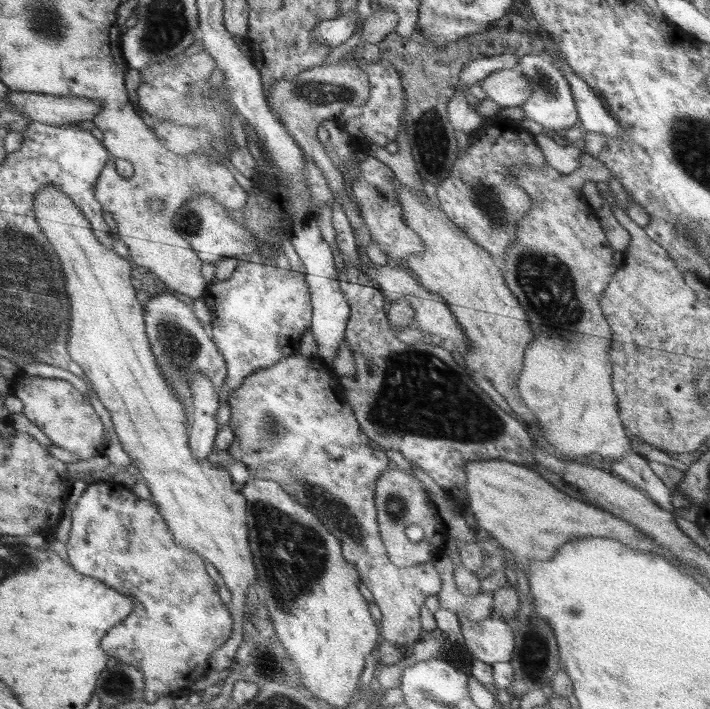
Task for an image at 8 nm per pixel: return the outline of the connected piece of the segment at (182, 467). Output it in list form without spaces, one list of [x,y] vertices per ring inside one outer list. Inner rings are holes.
[[[47,184],[39,190],[33,208],[42,232],[52,242],[66,272],[72,320],[67,342],[70,358],[82,368],[84,379],[90,381],[92,390],[110,413],[122,449],[129,455],[132,464],[138,467],[141,478],[149,486],[152,501],[172,531],[175,543],[186,550],[197,552],[206,562],[212,562],[221,574],[222,582],[232,592],[230,604],[234,605],[230,606],[242,608],[248,587],[251,584],[256,586],[258,582],[248,540],[246,499],[240,491],[234,489],[232,477],[223,466],[212,466],[207,458],[196,460],[188,447],[190,418],[186,407],[180,403],[172,386],[168,386],[160,367],[156,365],[155,355],[152,354],[145,333],[144,311],[135,295],[139,280],[130,274],[132,267],[126,259],[98,242],[80,207],[55,186]]]

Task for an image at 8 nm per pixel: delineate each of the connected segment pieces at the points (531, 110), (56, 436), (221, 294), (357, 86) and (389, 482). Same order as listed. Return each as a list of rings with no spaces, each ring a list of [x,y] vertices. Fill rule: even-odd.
[[[546,52],[519,57],[517,67],[514,69],[527,78],[532,89],[531,95],[520,105],[524,112],[524,119],[534,120],[534,122],[556,131],[559,128],[569,129],[576,124],[579,116],[570,85],[559,69],[550,61]]]
[[[24,371],[14,380],[12,395],[18,397],[24,405],[26,418],[42,429],[42,432],[54,445],[68,452],[74,452],[79,460],[90,460],[92,456],[104,451],[104,428],[88,398],[78,392],[70,382],[56,379],[28,376]]]
[[[254,258],[248,262],[241,262],[228,280],[207,285],[201,297],[211,310],[211,339],[224,357],[227,368],[225,382],[232,390],[238,389],[243,380],[256,373],[256,370],[275,366],[283,358],[297,355],[302,334],[311,326],[313,308],[306,281],[294,271],[276,267],[274,259]]]
[[[345,58],[334,65],[324,65],[323,63],[320,66],[307,68],[292,80],[287,78],[274,80],[269,92],[266,92],[266,100],[272,114],[282,122],[287,132],[301,146],[304,154],[314,161],[314,166],[319,168],[320,173],[327,180],[327,185],[333,192],[333,196],[339,200],[340,206],[349,220],[349,225],[353,228],[355,242],[365,249],[371,241],[369,228],[359,215],[357,206],[346,195],[344,178],[336,168],[335,157],[327,146],[318,140],[317,135],[323,120],[335,119],[346,107],[364,106],[369,98],[367,74],[361,72],[357,60],[345,60]]]
[[[393,463],[377,480],[374,498],[379,535],[382,537],[391,563],[396,566],[408,567],[428,561],[435,562],[446,549],[448,543],[446,526],[424,487],[416,477],[404,473]],[[412,525],[420,526],[424,530],[424,537],[419,542],[411,542],[404,533],[404,530]]]

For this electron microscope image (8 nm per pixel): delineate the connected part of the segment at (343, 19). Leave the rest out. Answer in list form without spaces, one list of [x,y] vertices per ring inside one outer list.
[[[354,7],[344,15],[338,15],[332,20],[320,22],[312,32],[312,39],[319,46],[329,44],[330,47],[335,47],[352,38],[356,26],[356,7]]]

